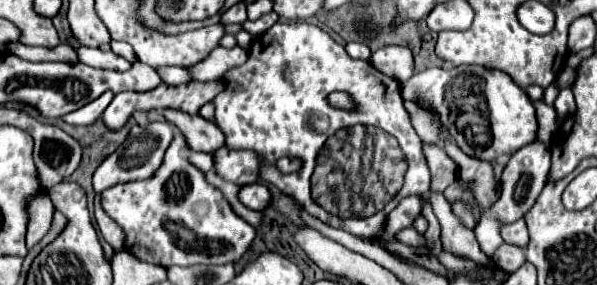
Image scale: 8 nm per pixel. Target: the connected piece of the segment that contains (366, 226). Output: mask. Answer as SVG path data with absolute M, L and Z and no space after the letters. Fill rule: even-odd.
M279 21L275 23L267 33L259 35L253 39L251 47L249 47L249 59L247 63L233 67L225 73L223 77L225 81L225 91L219 93L213 103L215 103L215 121L217 125L223 129L225 137L227 137L227 147L231 149L253 149L259 153L261 157L261 179L275 185L277 189L281 189L285 195L293 197L311 217L335 227L335 229L343 229L359 239L365 241L375 241L377 245L383 247L383 243L379 243L377 239L383 235L381 225L385 225L385 217L399 205L399 201L403 197L409 195L425 195L429 193L429 185L431 185L431 173L427 167L427 159L423 155L423 147L421 147L421 139L415 133L413 125L411 125L411 117L409 111L403 105L403 97L401 97L401 87L399 81L383 75L381 71L377 71L369 61L361 61L361 59L353 59L347 55L347 51L335 43L323 29L319 29L317 25L305 23L305 21ZM333 91L347 91L349 97L355 103L353 111L345 111L345 109L337 109L329 105L329 95ZM351 125L375 125L381 127L383 131L387 131L389 135L397 137L405 159L409 163L407 175L405 175L405 185L403 189L393 197L391 203L385 205L383 211L375 213L373 217L367 219L339 219L331 213L327 213L323 207L319 207L313 197L311 197L311 173L315 167L315 157L319 153L319 149L323 147L323 143L327 141L327 137L331 137L333 133L337 133L343 127L351 127ZM279 157L295 157L301 161L301 169L295 173L281 173L275 167L275 161Z

